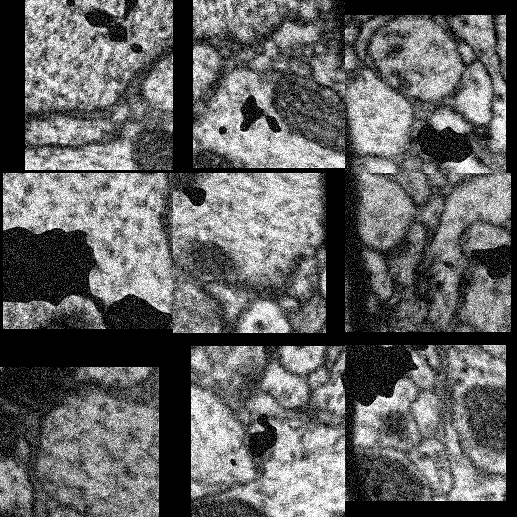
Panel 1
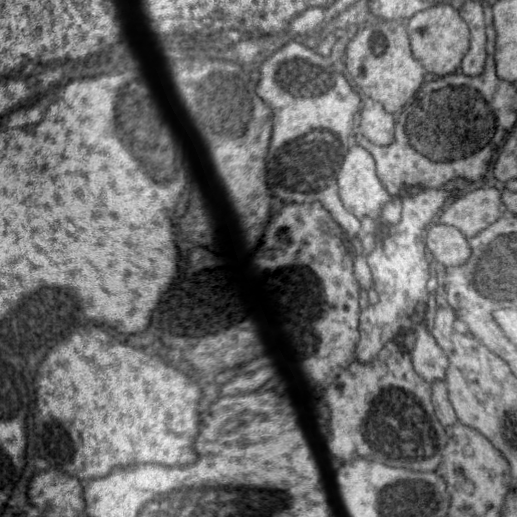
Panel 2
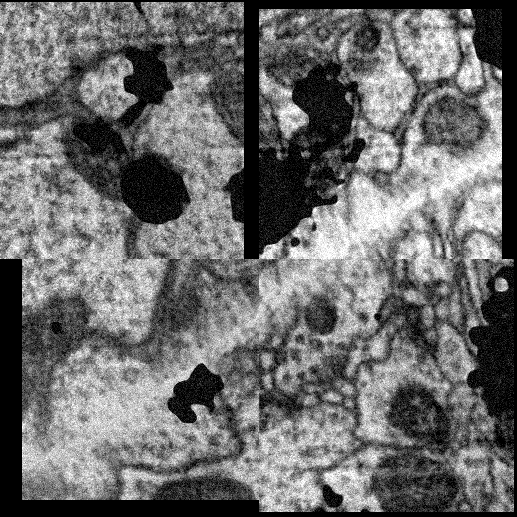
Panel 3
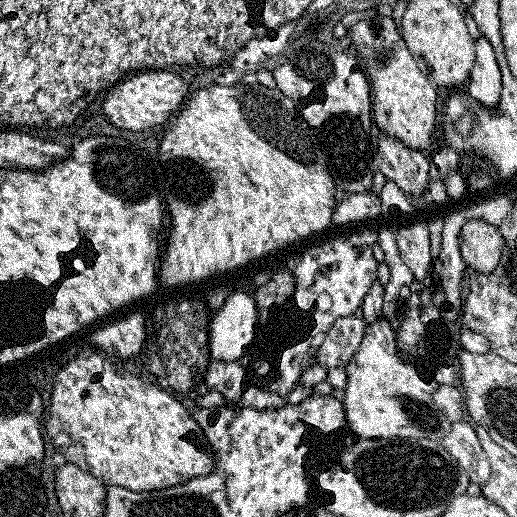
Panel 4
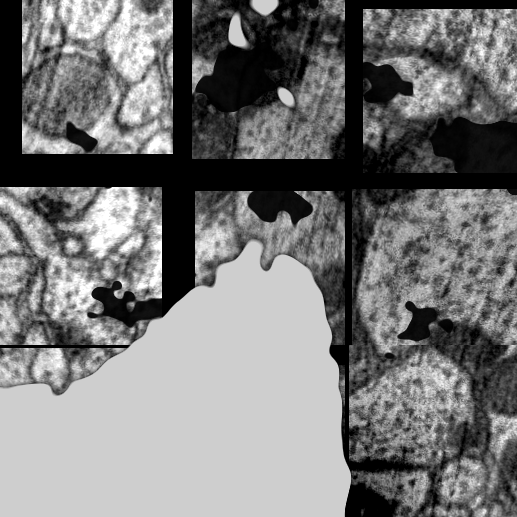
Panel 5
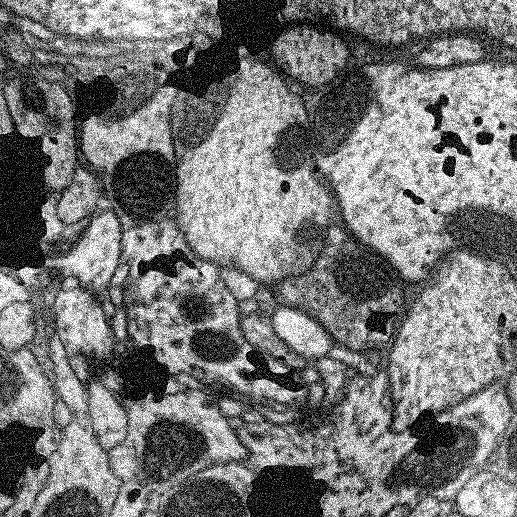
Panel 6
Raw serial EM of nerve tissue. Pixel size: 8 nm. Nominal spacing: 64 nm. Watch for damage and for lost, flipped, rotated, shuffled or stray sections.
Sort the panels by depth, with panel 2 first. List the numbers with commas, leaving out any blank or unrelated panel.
2, 5, 6, 3, 4, 1

